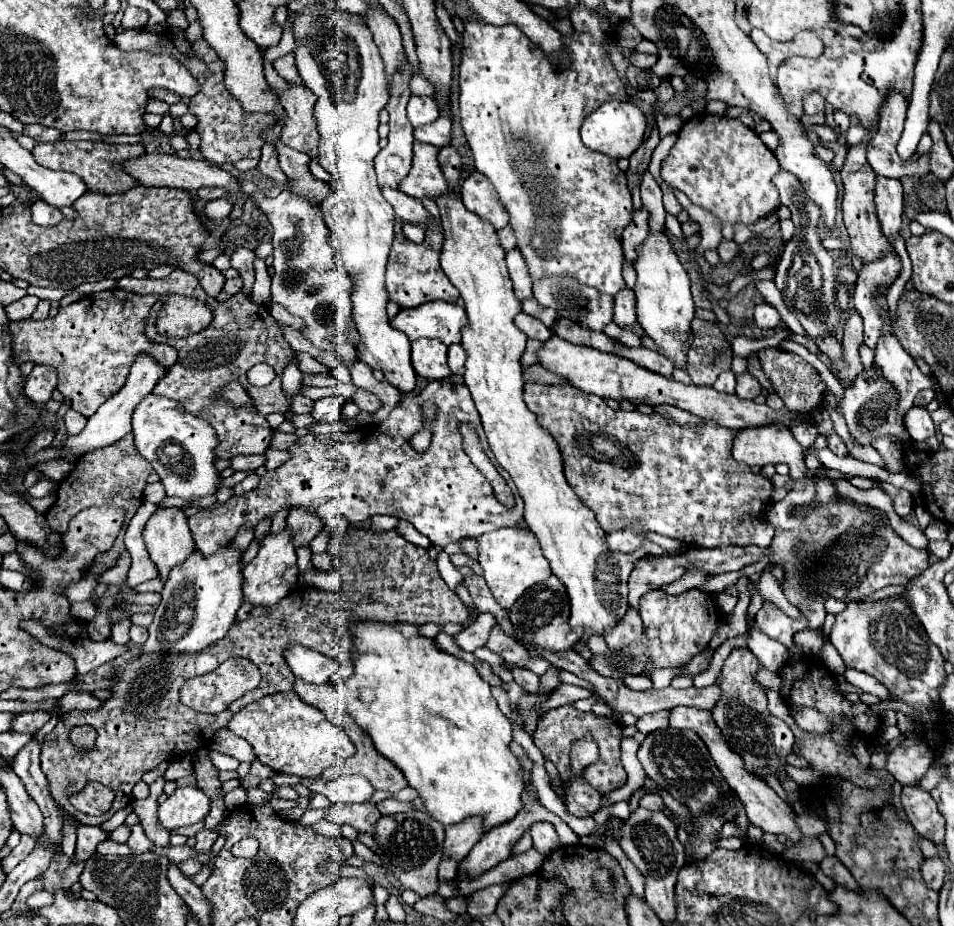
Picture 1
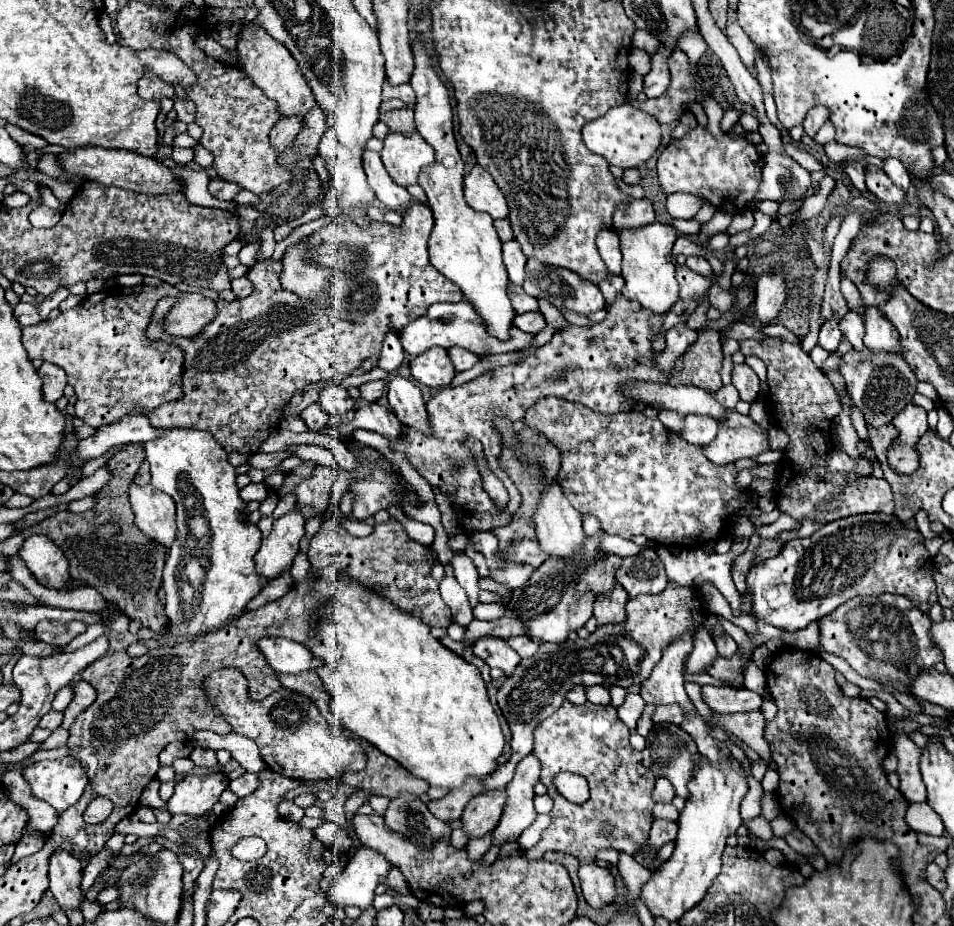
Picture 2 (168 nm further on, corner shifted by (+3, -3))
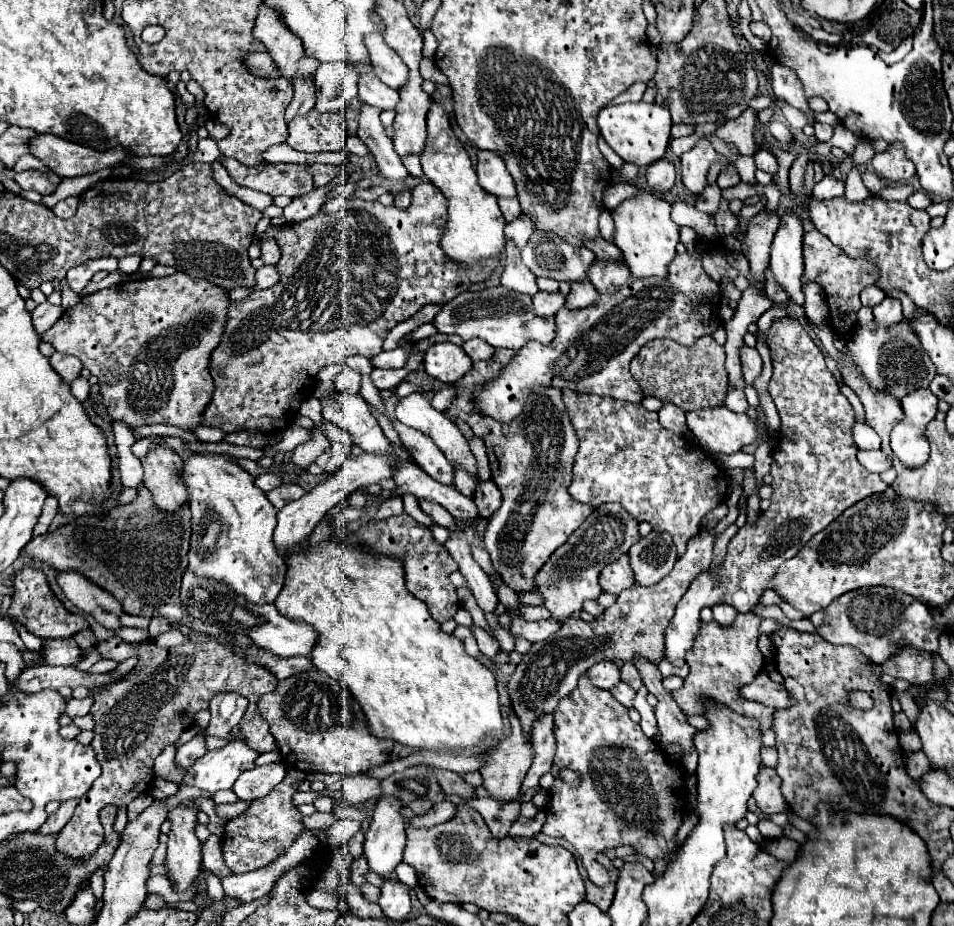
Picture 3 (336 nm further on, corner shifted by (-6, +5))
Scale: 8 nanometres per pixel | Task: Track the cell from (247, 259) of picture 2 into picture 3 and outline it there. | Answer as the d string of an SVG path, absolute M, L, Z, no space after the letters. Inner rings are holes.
M274 240L262 242L262 260L264 260L264 264L278 264L280 248L278 248L278 244Z

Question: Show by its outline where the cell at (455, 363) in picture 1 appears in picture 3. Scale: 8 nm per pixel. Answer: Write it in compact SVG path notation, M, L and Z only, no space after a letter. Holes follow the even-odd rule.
M468 340L464 342L464 352L472 358L472 362L480 362L480 360L488 360L494 354L494 348L488 342L482 340Z

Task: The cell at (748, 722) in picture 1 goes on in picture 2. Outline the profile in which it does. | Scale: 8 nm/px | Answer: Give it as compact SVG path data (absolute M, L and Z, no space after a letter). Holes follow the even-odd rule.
M731 636L715 638L715 646L719 650L719 656L723 656L723 658L731 658L731 656L735 656L739 652L739 646Z

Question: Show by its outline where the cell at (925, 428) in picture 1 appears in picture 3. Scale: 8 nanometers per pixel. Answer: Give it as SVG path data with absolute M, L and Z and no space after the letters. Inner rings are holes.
M930 388L914 390L914 394L906 394L906 398L902 398L906 418L890 434L892 451L902 460L902 464L922 466L928 460L930 446L924 438L924 430L936 416L936 404L938 398Z

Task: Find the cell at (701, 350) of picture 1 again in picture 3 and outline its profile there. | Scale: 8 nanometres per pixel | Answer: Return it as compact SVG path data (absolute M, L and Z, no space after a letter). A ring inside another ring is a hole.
M702 336L694 346L680 346L670 340L648 342L632 360L632 376L642 386L644 396L656 396L684 412L698 408L724 406L728 392L728 374L724 370L724 348L712 336Z

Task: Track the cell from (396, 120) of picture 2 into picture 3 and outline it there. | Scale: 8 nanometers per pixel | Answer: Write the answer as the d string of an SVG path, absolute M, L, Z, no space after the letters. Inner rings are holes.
M376 76L358 80L358 98L370 106L378 106L380 110L394 110L398 104L398 92L390 90L390 86L380 82Z

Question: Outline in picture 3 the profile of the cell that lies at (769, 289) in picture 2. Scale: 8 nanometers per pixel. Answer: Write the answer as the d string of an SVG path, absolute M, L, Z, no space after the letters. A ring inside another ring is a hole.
M788 210L780 218L780 228L774 234L772 242L772 256L770 256L770 270L776 278L776 282L788 292L790 300L794 300L798 306L804 304L804 292L802 292L802 222L800 218Z

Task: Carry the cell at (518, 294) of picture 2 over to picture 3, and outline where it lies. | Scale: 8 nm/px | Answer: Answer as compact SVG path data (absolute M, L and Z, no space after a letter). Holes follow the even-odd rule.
M510 238L506 240L504 256L506 256L506 266L502 272L502 286L508 290L516 290L516 292L534 296L538 292L536 278L534 278L534 274L530 274L530 270L526 270L526 266L522 266L520 250L518 250L518 246L514 246L514 242L510 242Z

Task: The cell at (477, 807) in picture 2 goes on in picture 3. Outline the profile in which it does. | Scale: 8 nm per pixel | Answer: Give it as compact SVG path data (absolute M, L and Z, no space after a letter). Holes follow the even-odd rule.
M512 712L510 714L510 724L512 724L512 732L510 736L502 738L498 742L498 746L490 748L488 752L488 760L486 764L480 768L480 774L484 778L484 788L490 792L492 798L496 800L502 800L502 802L510 802L510 800L518 800L520 796L520 786L522 786L522 780L532 764L532 756L534 756L534 744L532 744L532 738L526 736L526 732L522 730L520 722L518 722L518 716Z

